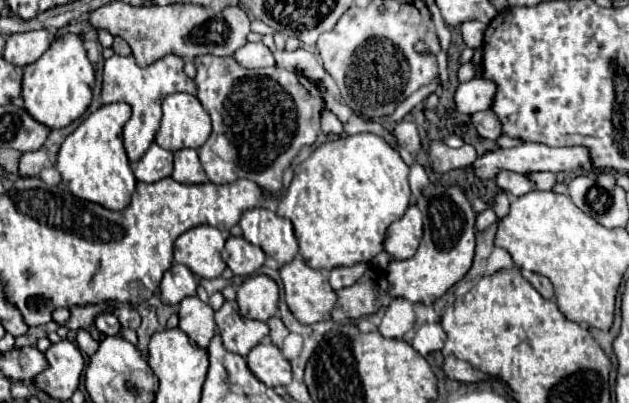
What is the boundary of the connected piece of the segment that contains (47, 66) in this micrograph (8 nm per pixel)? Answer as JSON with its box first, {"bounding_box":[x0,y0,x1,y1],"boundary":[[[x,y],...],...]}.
{"bounding_box":[23,34,95,130],"boundary":[[[75,34],[55,38],[47,52],[23,70],[23,100],[25,110],[43,126],[57,130],[69,126],[85,114],[91,104],[91,88],[95,84],[95,70],[87,60],[83,42]]]}

